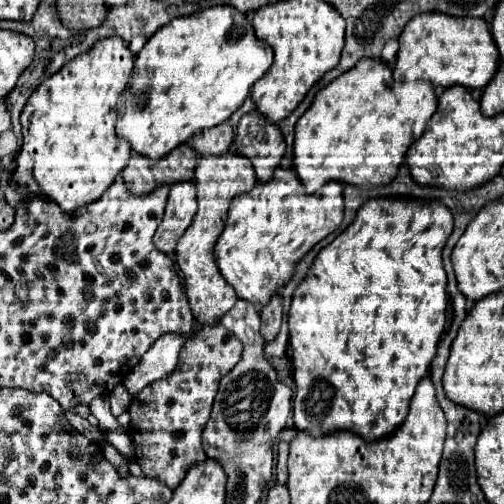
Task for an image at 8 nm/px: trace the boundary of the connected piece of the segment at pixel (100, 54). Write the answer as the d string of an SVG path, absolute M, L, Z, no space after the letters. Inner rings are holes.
M119 37L103 39L103 41L97 41L91 51L75 57L75 61L67 63L59 73L47 77L47 81L43 81L43 85L35 89L35 93L29 97L21 113L23 145L15 157L15 169L13 169L11 187L9 187L11 193L5 193L7 203L11 203L13 209L23 205L29 195L39 195L55 201L63 209L63 213L75 213L79 207L97 201L113 185L121 169L131 159L129 143L119 139L115 133L117 113L113 109L129 81L133 63L135 63L135 57L131 55L123 39ZM15 187L23 187L29 193L15 193Z

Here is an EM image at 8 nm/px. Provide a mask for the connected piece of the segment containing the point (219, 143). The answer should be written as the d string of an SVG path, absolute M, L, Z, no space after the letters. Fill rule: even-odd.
M221 123L213 129L205 129L205 131L197 133L191 141L191 147L199 155L223 155L229 151L233 135L235 135L233 127L229 127L227 123Z

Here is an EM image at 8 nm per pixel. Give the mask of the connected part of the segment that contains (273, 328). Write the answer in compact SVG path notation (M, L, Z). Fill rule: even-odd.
M275 295L261 311L261 333L265 343L271 343L281 327L281 299Z

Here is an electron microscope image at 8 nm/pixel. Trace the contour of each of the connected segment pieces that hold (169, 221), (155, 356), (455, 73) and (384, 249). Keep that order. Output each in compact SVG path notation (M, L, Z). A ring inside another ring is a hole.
M179 183L171 185L165 217L155 231L155 247L163 251L167 257L175 257L175 245L185 229L191 225L197 213L197 199L195 199L195 185L193 183Z
M173 333L159 337L159 341L155 341L155 345L143 355L139 365L135 365L135 369L131 369L131 373L127 373L127 377L123 379L123 385L129 395L135 397L143 387L175 373L179 349L185 341L187 337Z
M423 13L411 19L399 37L393 79L401 85L407 79L425 79L433 87L461 85L469 91L483 89L495 75L499 51L483 19L449 17L443 13Z
M369 199L359 211L355 221L327 247L323 247L307 275L307 279L295 289L291 311L289 311L289 345L291 345L291 363L293 363L293 381L297 385L293 399L293 425L297 431L313 433L313 437L329 435L337 431L353 431L365 441L379 441L391 435L403 421L409 411L409 401L419 385L419 381L429 373L429 365L437 353L437 343L445 329L445 311L447 311L447 275L441 261L441 251L447 237L453 231L451 211L441 203L421 203L417 199Z

